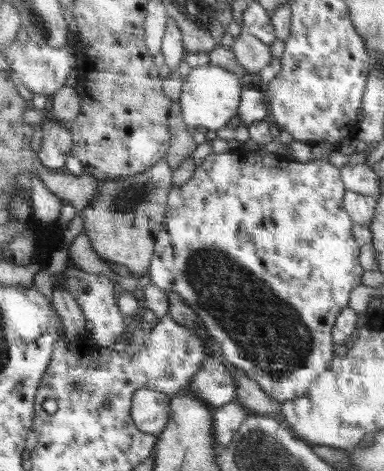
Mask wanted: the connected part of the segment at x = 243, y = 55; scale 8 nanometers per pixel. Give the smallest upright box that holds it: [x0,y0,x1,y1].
[230,31,272,75]

